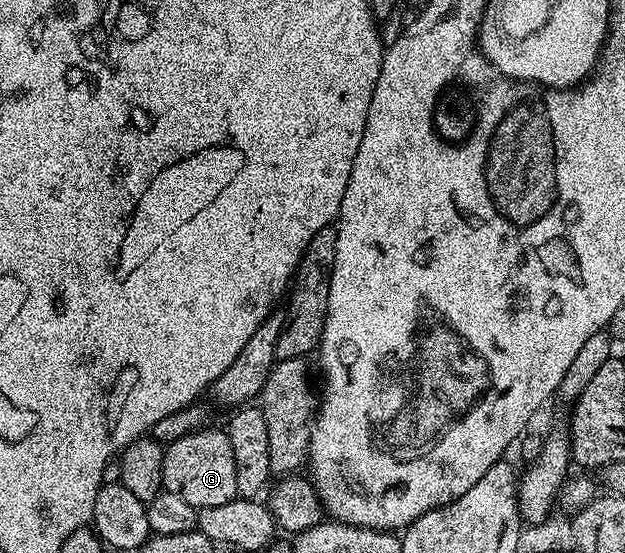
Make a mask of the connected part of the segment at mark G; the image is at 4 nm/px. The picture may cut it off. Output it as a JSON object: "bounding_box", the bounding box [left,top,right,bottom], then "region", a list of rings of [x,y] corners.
{"bounding_box":[162,427,238,509],"region":[[[203,427],[165,446],[164,471],[162,472],[162,487],[165,492],[185,499],[192,503],[194,509],[215,507],[228,503],[238,497],[236,487],[236,459],[232,459],[232,443],[221,428]]]}

